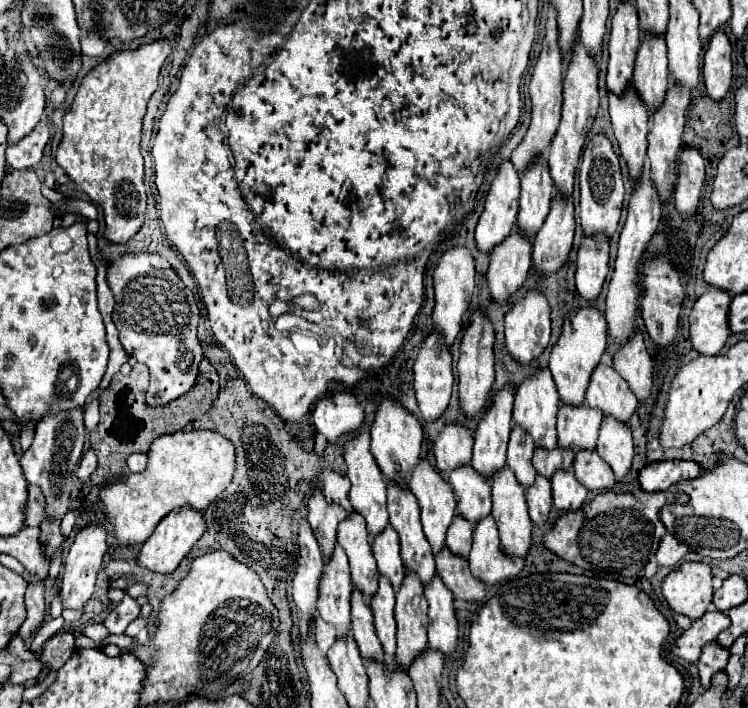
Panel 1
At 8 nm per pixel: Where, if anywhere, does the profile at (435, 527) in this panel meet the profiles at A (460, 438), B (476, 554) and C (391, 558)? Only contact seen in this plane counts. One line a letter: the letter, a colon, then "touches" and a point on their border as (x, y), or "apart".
A: touches (436, 469)
B: apart
C: apart

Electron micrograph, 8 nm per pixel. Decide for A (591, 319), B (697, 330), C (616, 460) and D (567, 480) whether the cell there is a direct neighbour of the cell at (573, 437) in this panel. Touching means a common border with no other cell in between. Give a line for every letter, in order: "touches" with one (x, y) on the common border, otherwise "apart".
A: touches (573, 406)
B: apart
C: touches (597, 432)
D: apart

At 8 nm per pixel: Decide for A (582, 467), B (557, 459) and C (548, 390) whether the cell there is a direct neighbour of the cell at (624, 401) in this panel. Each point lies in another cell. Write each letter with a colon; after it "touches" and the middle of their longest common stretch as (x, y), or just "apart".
A: apart
B: apart
C: apart

